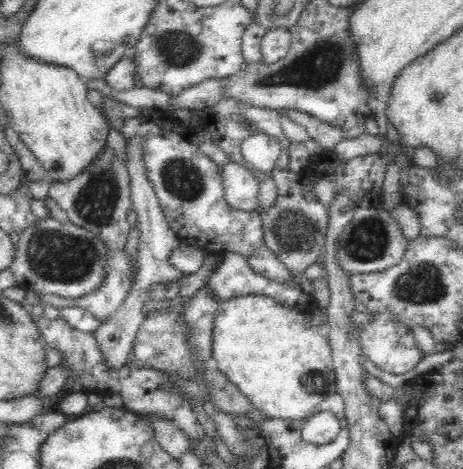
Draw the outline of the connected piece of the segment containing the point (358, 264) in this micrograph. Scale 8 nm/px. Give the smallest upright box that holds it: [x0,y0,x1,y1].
[336,208,411,273]

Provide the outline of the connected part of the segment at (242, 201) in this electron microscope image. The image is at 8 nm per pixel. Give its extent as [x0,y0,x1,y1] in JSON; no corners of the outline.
[220,161,258,211]

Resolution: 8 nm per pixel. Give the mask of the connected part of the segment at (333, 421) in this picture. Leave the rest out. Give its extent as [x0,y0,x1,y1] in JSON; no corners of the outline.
[301,412,341,444]

